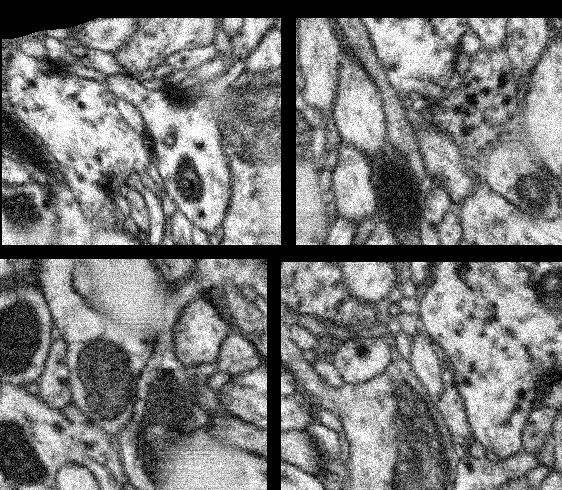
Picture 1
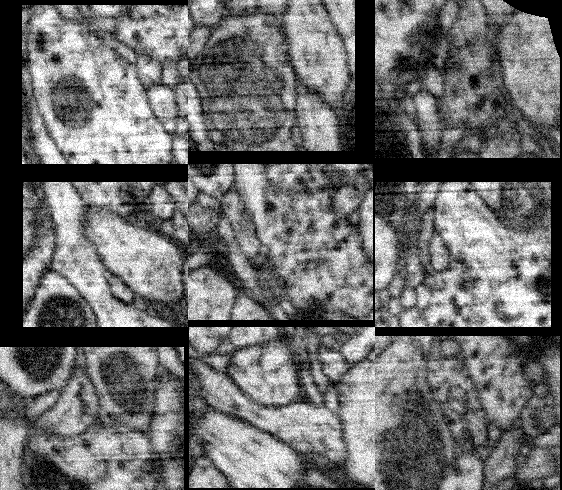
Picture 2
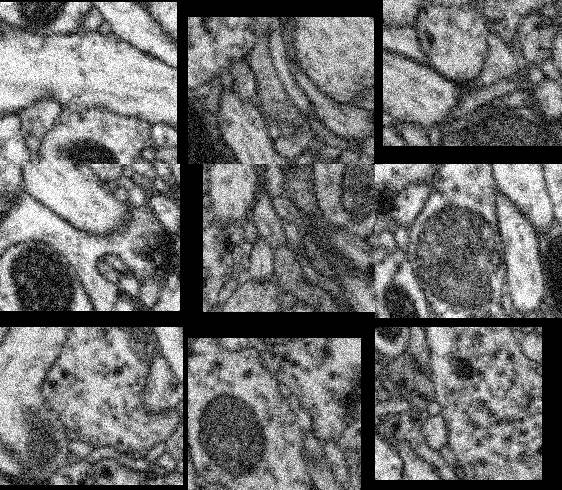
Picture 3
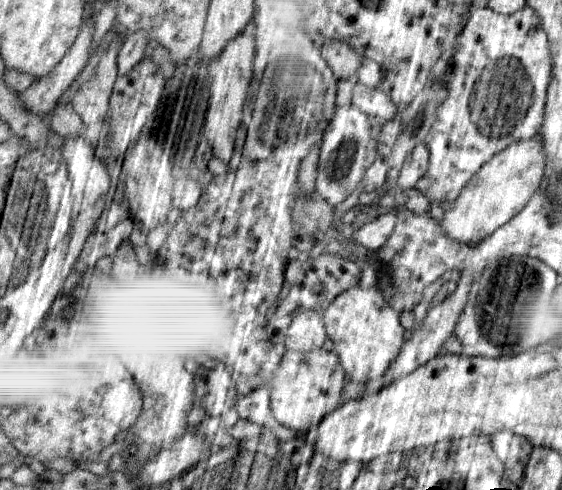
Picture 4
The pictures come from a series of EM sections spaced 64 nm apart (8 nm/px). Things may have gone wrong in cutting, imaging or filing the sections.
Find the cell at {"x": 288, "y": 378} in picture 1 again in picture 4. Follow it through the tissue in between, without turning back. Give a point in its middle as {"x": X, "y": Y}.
{"x": 305, "y": 386}

